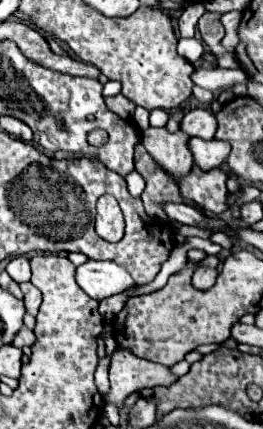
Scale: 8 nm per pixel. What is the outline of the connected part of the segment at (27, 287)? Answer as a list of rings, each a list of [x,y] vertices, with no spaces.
[[[22,282],[20,290],[24,292],[24,304],[26,304],[26,312],[36,316],[38,314],[38,306],[42,302],[42,294],[36,286],[32,286],[32,282]]]

